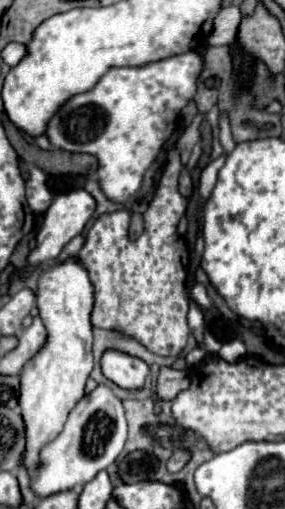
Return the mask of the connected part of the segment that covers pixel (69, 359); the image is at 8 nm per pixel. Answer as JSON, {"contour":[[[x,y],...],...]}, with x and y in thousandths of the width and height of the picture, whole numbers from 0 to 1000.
{"contour":[[[263,507],[200,519],[165,534],[144,534],[130,601],[172,660],[151,688],[88,715],[67,739],[67,802],[88,829],[88,888],[74,912],[102,927],[123,927],[144,916],[144,880],[221,845],[235,813],[298,774],[298,747],[326,727],[326,660],[312,629],[319,597],[326,566],[305,550],[305,530],[270,519]]]}

